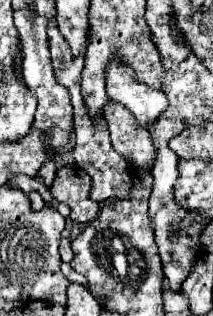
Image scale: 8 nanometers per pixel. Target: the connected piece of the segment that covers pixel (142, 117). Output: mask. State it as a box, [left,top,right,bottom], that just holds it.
[106,60,170,128]

